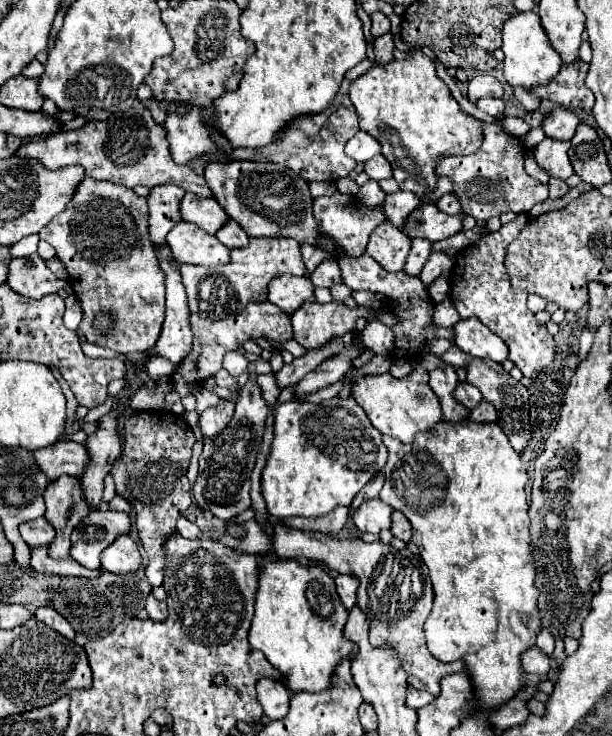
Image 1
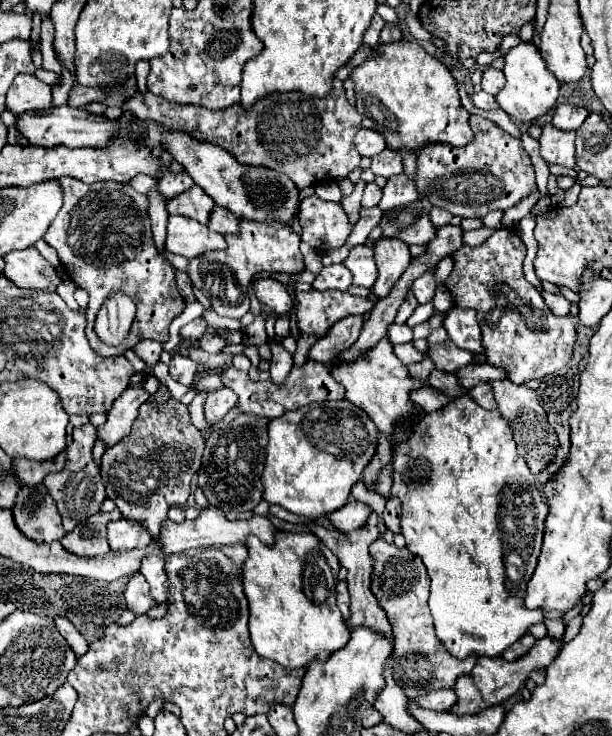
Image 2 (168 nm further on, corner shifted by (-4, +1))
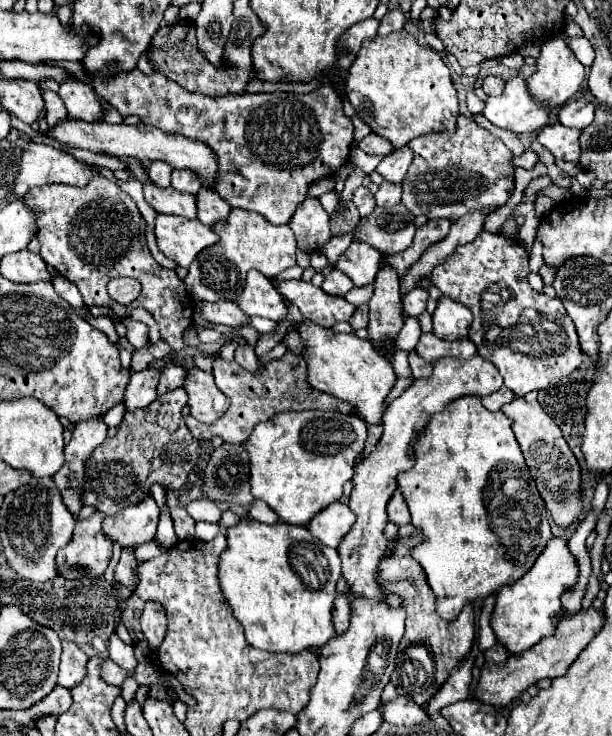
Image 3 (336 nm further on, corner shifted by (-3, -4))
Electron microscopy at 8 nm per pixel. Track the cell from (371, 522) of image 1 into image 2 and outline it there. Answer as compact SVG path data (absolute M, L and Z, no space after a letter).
M349 500L345 506L341 506L339 510L331 512L331 514L327 514L325 518L333 524L335 530L349 534L349 532L361 528L367 522L369 512L371 510L369 510L367 504L357 502L357 500Z

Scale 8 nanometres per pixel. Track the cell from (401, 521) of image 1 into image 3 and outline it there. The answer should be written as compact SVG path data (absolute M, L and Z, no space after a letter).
M396 491L388 503L388 521L398 527L410 523L410 511L404 505L404 497L400 495L400 491Z

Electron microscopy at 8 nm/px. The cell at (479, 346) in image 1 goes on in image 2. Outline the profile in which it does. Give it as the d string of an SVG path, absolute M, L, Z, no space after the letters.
M453 306L445 318L443 318L443 328L447 330L449 338L463 350L469 350L473 354L483 352L481 344L481 330L477 324L477 312L473 310L461 310Z

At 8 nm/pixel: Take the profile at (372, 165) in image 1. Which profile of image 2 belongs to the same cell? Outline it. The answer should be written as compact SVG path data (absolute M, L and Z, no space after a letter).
M385 148L381 154L373 156L371 170L373 170L375 176L383 176L383 178L391 178L391 176L395 176L395 174L403 174L401 154Z

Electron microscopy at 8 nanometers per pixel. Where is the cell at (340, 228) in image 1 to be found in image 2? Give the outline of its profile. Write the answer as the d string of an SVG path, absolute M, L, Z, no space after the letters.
M313 194L313 196L309 196L309 198L305 198L301 202L299 224L303 228L301 240L307 242L311 248L315 248L319 252L327 252L327 250L333 250L333 248L343 246L347 242L351 230L353 230L351 224L349 224L349 220L347 220L345 210L341 208L341 204L337 204L337 202L325 202L317 194Z

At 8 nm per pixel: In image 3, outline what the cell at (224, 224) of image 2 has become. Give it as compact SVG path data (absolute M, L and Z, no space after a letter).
M200 189L196 197L198 197L198 219L204 225L214 227L216 223L222 223L228 219L232 207L216 191Z

